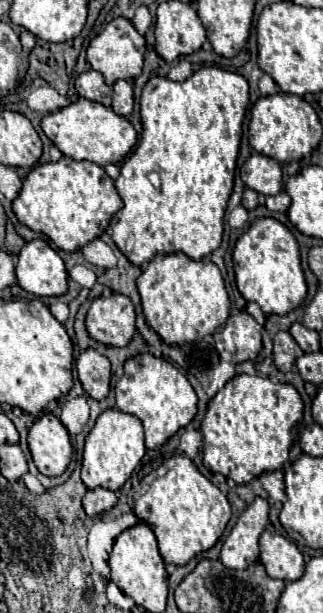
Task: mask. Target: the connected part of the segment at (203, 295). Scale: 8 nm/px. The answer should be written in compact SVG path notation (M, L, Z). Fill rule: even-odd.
M184 252L156 254L138 278L138 292L150 328L166 344L200 342L204 336L222 330L230 314L230 298L222 274L214 262L192 260Z

